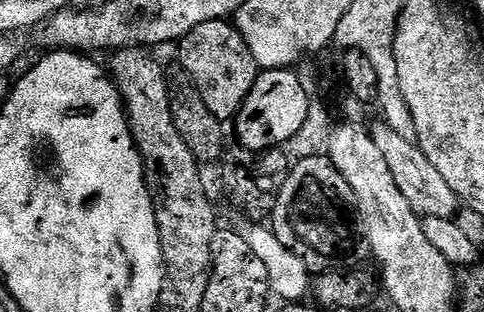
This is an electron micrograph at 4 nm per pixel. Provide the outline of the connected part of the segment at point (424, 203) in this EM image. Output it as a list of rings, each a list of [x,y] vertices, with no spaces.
[[[377,120],[371,126],[373,143],[379,148],[383,160],[387,160],[387,168],[391,168],[391,176],[395,176],[395,184],[403,196],[411,204],[411,208],[422,219],[427,218],[451,218],[457,217],[459,211],[459,199],[455,192],[451,192],[451,184],[439,176],[439,171],[431,165],[431,160],[420,148],[417,142],[403,140],[399,132],[395,132],[384,120]]]

